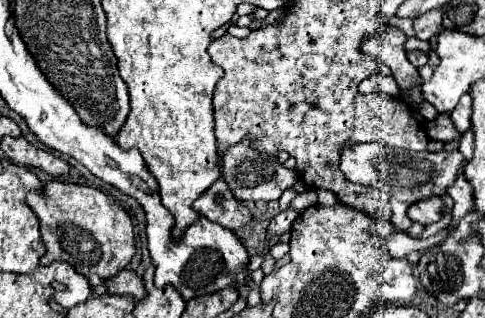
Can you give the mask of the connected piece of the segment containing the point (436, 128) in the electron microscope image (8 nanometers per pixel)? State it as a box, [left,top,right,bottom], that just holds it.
[425,114,461,142]

